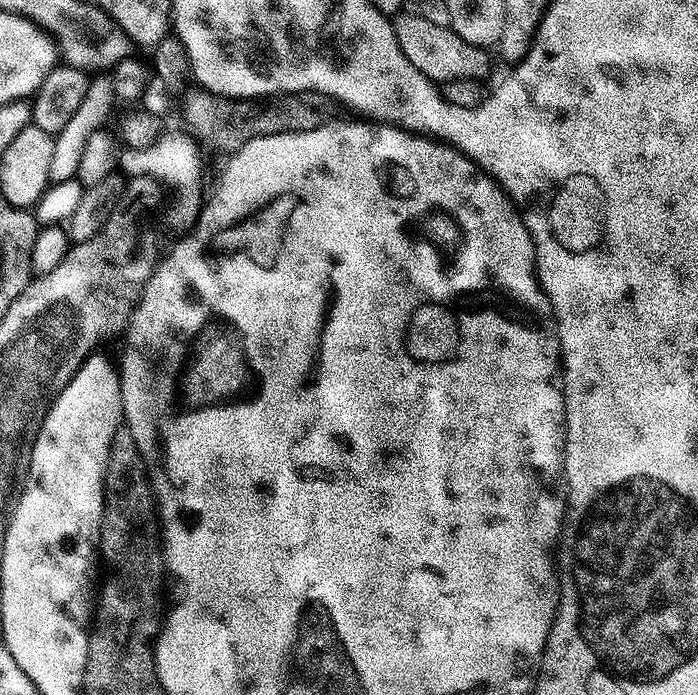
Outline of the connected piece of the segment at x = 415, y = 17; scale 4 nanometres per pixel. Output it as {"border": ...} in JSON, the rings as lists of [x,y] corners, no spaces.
{"border":[[[400,14],[395,17],[396,37],[402,46],[402,54],[406,54],[406,58],[410,58],[410,62],[414,62],[414,66],[418,66],[422,74],[426,74],[426,78],[443,86],[458,78],[474,78],[481,81],[487,74],[489,53],[485,49],[466,42],[466,38],[462,38],[451,27],[426,22],[426,18],[418,14],[404,15]]]}

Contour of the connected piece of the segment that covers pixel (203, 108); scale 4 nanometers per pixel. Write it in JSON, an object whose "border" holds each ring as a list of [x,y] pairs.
{"border":[[[192,86],[185,94],[180,108],[184,111],[185,122],[189,124],[187,127],[205,145],[213,144],[218,151],[224,152],[223,154],[231,154],[246,146],[246,142],[254,138],[270,134],[318,130],[318,126],[327,124],[333,119],[334,104],[320,92],[286,92],[275,98],[231,100],[229,96],[216,95],[201,86]]]}

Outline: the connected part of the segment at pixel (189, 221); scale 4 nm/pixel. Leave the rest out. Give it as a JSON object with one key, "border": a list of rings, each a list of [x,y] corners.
{"border":[[[165,131],[151,146],[139,149],[138,168],[143,175],[156,180],[158,185],[172,188],[176,197],[168,208],[168,224],[172,228],[188,230],[197,223],[202,211],[200,183],[204,180],[204,160],[200,157],[201,145],[187,131],[184,132]]]}

